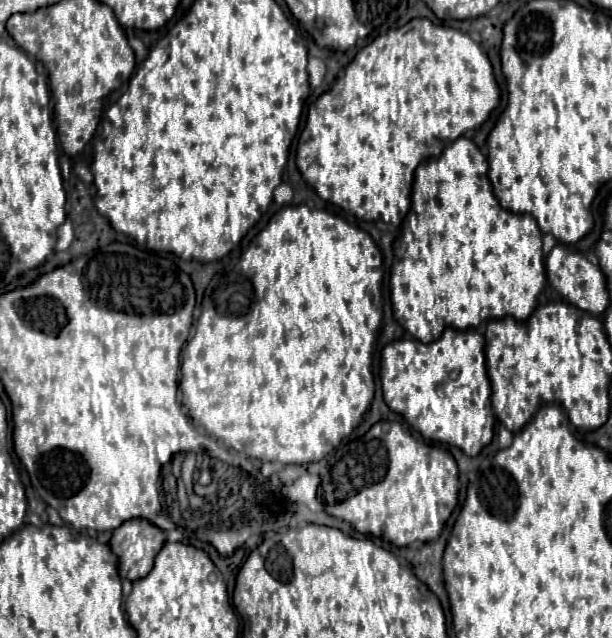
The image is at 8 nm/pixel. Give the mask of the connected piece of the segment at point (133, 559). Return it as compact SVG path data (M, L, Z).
M131 518L123 522L111 536L111 550L119 556L119 574L131 582L147 576L153 568L155 554L165 544L165 530L149 520Z

